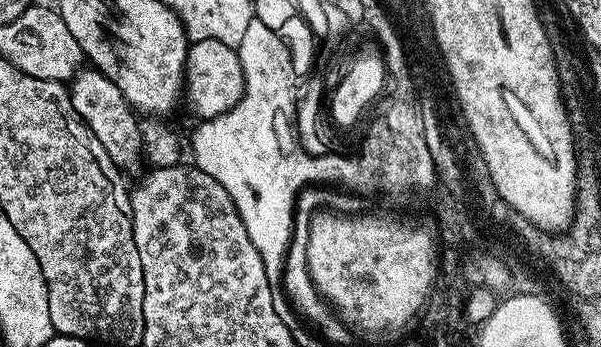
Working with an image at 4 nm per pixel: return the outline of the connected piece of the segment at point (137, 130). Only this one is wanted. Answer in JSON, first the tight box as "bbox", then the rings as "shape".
{"bbox":[68,69,143,173],"shape":[[[96,69],[85,70],[78,70],[68,84],[71,105],[97,143],[103,145],[107,157],[111,157],[113,164],[120,167],[122,172],[129,173],[140,165],[141,155],[143,159],[141,127],[137,124],[138,116],[123,97],[123,93],[119,93],[116,85],[103,72]]]}

